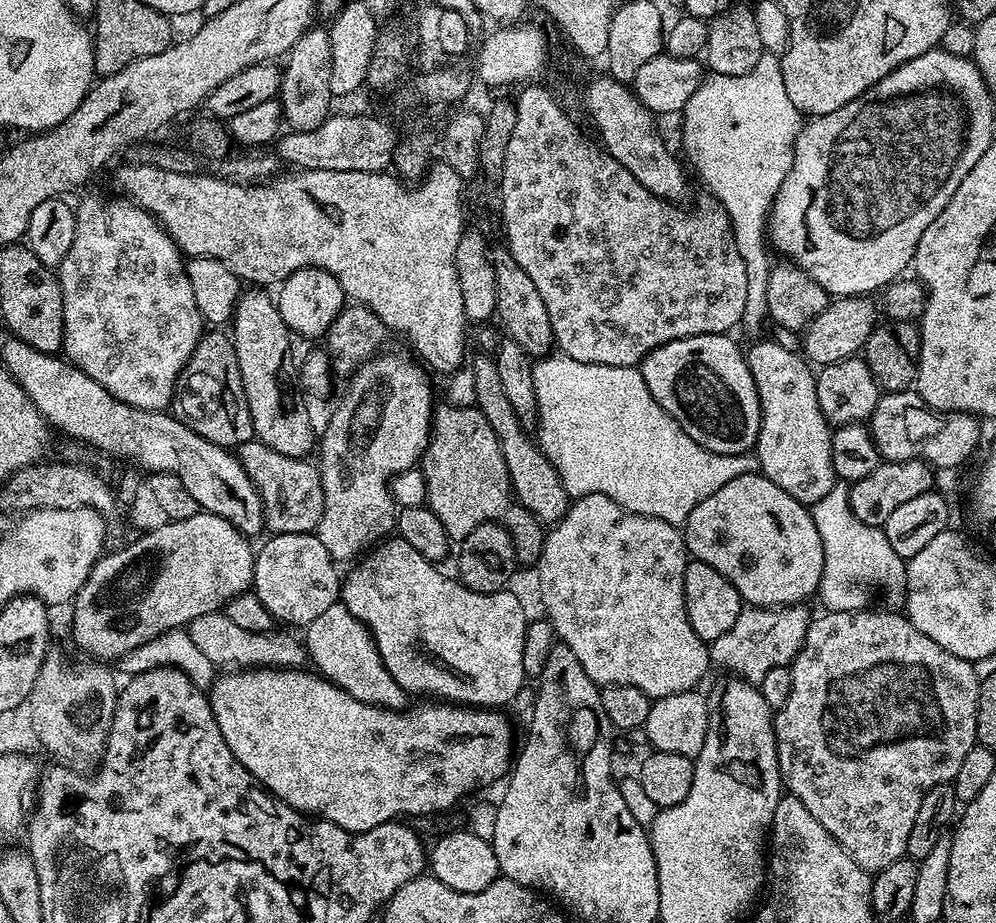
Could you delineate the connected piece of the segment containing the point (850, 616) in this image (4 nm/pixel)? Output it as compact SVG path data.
M857 610L854 612L825 611L811 621L806 630L804 645L800 653L792 659L792 681L790 682L790 698L786 706L775 709L776 749L778 750L778 766L780 778L787 795L798 798L833 838L852 855L854 862L862 866L869 874L880 872L890 862L905 859L908 850L910 830L914 830L914 818L918 818L918 806L922 806L922 798L934 786L951 784L958 774L966 754L977 747L976 742L976 707L980 682L976 676L973 661L963 660L950 650L942 650L934 638L926 638L922 630L918 630L908 621L907 615L896 612L872 612L873 610Z

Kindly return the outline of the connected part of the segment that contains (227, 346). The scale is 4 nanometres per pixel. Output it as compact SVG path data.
M208 330L194 346L186 366L176 378L176 392L172 396L170 411L194 434L202 434L206 442L214 442L229 450L253 439L250 406L238 370L238 354L234 354L232 337L224 330Z

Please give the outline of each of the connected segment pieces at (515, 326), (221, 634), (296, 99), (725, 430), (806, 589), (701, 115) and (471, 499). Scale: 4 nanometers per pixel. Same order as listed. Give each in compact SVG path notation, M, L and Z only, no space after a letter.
M493 247L488 253L493 264L494 277L497 279L497 304L495 315L500 318L500 324L505 328L509 339L518 342L522 350L526 350L533 358L543 358L553 351L556 339L550 326L550 314L546 314L546 302L542 302L542 294L538 294L538 286L534 286L530 274L514 262L507 247Z
M223 611L211 612L199 615L186 626L194 645L199 647L201 653L216 666L226 668L249 668L249 667L277 667L293 668L303 667L307 663L307 649L303 641L286 633L289 631L273 630L271 632L254 632L243 630L235 625L230 618L226 618Z
M313 26L294 42L282 64L278 99L284 112L283 123L293 132L314 130L326 122L333 111L330 88L331 38L327 27Z
M702 334L666 342L650 350L650 354L646 354L646 358L640 361L638 367L658 406L662 406L662 410L670 414L670 418L678 421L682 430L686 430L686 434L694 438L694 442L714 454L743 456L751 453L756 447L760 429L760 403L745 349L740 349L732 338L728 334Z
M755 471L744 472L710 494L710 498L698 502L698 506L690 510L683 529L689 553L706 562L706 566L714 566L714 570L738 590L741 601L753 608L790 608L793 604L804 604L807 596L817 595L817 582L822 578L822 538L818 538L818 526L812 524L811 511L776 512L776 496L778 490L774 482Z
M764 54L758 60L758 64L748 74L741 74L738 77L726 77L715 74L705 75L698 88L694 90L694 94L690 95L690 100L686 102L682 111L682 117L684 117L684 152L688 155L689 160L687 160L687 163L690 165L690 168L690 163L692 163L692 168L700 175L701 182L712 191L709 192L711 199L715 200L730 218L732 233L738 246L738 254L742 254L742 262L746 262L746 310L742 314L740 324L746 331L756 332L763 326L764 320L766 324L766 321L769 319L768 307L766 306L766 286L772 273L773 261L771 259L768 260L768 252L770 253L770 241L766 235L768 212L772 208L772 199L778 194L778 190L790 170L792 160L796 156L796 139L802 127L802 113L794 106L794 102L790 102L790 94L786 94L786 82L782 82L780 56Z
M451 402L435 409L432 435L422 457L426 478L426 506L446 526L449 537L462 538L474 526L500 524L512 535L517 565L535 565L544 549L546 528L530 510L523 507L512 491L510 474L502 456L502 446L490 423L475 406L460 408Z

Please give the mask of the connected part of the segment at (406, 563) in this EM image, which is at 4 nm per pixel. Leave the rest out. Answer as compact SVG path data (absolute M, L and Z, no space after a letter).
M399 538L377 543L349 568L352 569L348 576L346 572L342 580L340 600L348 613L361 620L376 637L376 648L386 670L390 670L394 682L398 682L404 692L420 696L416 698L435 698L440 702L489 710L503 709L503 704L510 703L519 694L520 687L526 683L522 646L530 616L524 613L523 602L512 590L472 592L459 579L443 576L433 561L422 558L410 542Z

